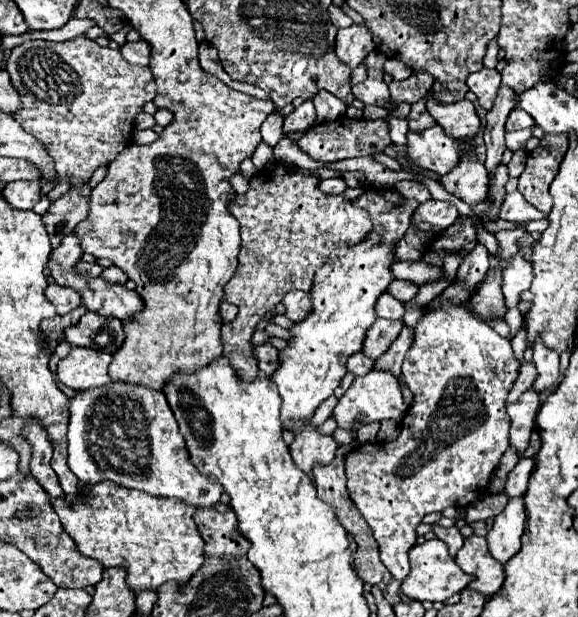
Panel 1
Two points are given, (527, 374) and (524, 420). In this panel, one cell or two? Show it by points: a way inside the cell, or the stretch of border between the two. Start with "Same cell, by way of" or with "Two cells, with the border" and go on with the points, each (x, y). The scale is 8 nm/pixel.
Two cells, with the border (506, 405), (513, 404), (513, 402), (516, 402), (519, 399), (519, 396), (521, 396), (523, 392), (532, 389)

